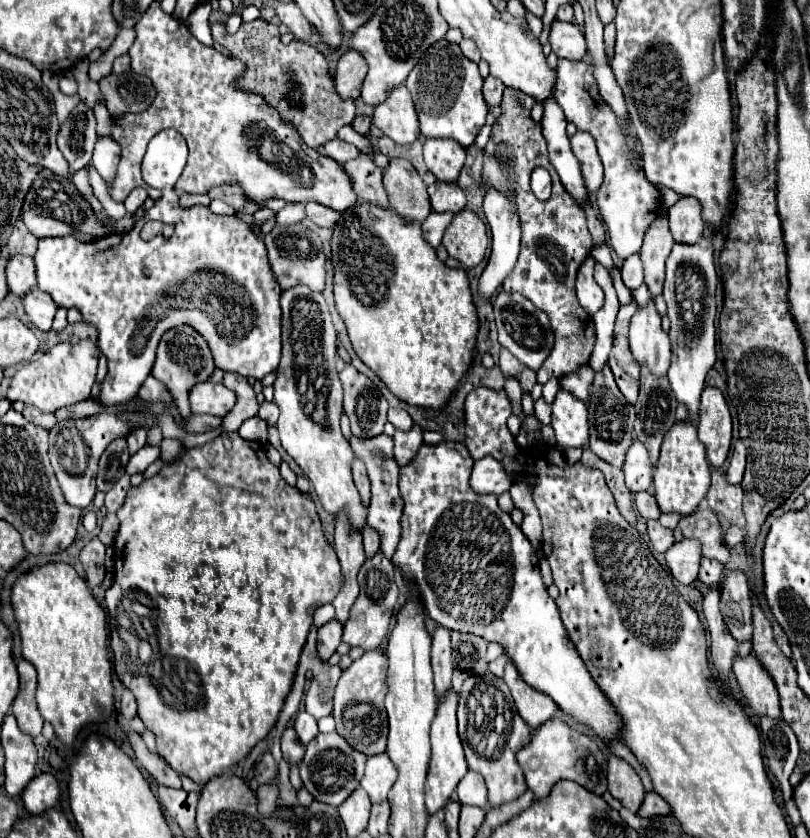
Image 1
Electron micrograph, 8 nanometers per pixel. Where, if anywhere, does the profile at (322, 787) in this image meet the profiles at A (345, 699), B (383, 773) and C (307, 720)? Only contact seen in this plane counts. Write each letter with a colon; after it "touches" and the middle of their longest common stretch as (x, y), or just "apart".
A: touches (349, 743)
B: touches (363, 770)
C: touches (311, 739)

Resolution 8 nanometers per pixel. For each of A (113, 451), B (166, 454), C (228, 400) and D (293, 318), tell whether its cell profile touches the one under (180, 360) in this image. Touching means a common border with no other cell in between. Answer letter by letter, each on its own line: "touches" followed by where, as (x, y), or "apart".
A: apart
B: apart
C: touches (189, 391)
D: apart

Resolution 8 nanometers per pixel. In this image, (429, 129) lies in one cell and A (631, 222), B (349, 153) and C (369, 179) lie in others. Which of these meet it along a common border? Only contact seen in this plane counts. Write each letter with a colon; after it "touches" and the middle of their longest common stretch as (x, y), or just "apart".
A: apart
B: apart
C: apart

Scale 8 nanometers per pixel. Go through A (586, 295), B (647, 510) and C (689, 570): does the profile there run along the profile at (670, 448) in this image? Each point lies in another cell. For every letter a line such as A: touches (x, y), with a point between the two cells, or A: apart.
A: apart
B: touches (656, 500)
C: apart

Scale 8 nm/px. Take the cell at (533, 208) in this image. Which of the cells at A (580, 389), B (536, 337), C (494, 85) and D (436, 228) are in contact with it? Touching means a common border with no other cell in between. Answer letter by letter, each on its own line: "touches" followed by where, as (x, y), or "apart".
A: touches (573, 371)
B: touches (545, 314)
C: touches (502, 95)
D: apart

